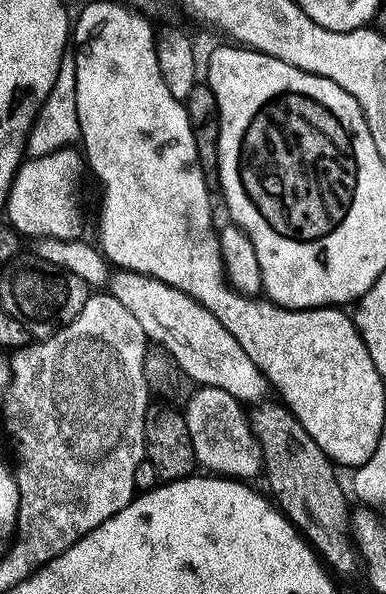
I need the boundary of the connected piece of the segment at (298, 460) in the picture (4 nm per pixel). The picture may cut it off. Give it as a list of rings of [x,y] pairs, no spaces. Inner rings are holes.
[[[262,401],[248,412],[249,424],[255,433],[255,437],[261,446],[261,462],[263,464],[263,479],[269,482],[268,490],[278,507],[285,512],[285,517],[296,525],[298,531],[309,540],[314,551],[334,572],[341,575],[349,575],[359,566],[359,554],[354,546],[353,536],[350,530],[351,508],[345,500],[345,491],[337,480],[338,468],[333,460],[327,458],[323,449],[315,445],[311,433],[303,429],[303,425],[297,420],[289,408],[280,402]]]

